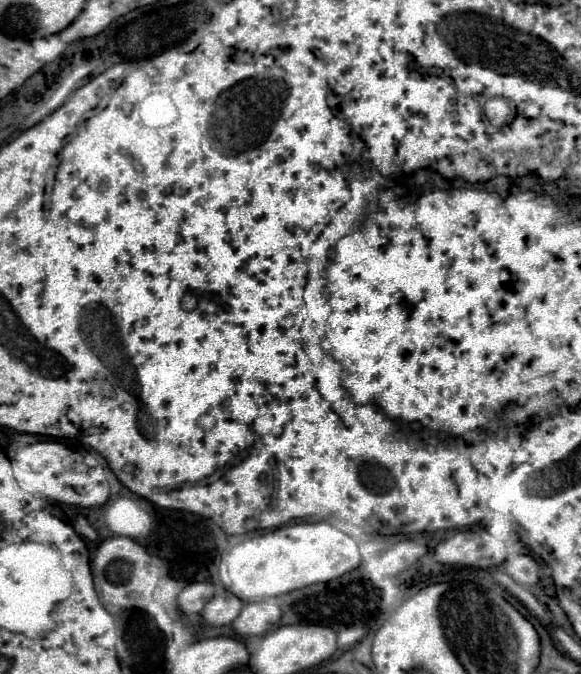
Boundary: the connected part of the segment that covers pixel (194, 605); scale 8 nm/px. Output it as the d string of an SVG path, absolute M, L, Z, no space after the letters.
M193 582L183 588L179 594L179 608L183 614L199 614L203 606L213 598L213 584L209 582Z

